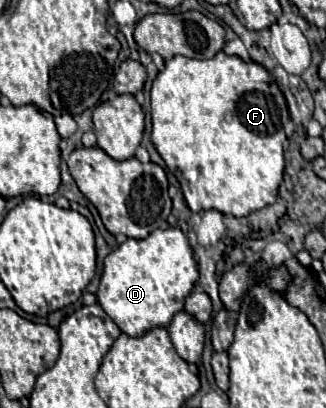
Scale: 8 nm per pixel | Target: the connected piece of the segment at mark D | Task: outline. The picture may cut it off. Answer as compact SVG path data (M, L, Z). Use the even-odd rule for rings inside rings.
M158 228L142 240L128 238L104 260L98 304L128 336L142 336L156 326L168 326L172 316L184 308L186 296L198 280L198 264L186 234L180 228Z

